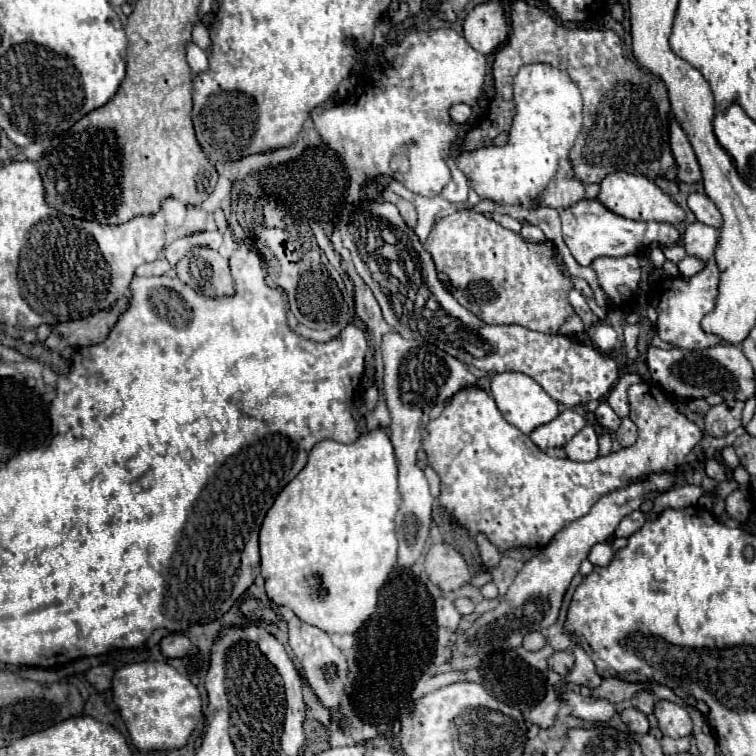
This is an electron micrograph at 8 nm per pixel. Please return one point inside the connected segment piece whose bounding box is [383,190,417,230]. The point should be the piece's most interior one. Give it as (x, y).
(407, 210)

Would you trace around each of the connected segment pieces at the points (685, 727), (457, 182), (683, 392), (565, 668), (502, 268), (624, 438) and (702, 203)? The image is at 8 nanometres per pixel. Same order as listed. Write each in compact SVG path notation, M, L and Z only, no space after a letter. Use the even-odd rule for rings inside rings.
M657 700L653 714L657 716L663 736L681 738L681 736L689 736L693 730L689 712L681 704L675 704L669 700Z
M449 156L445 162L451 170L451 182L443 188L443 198L449 202L465 202L467 200L467 192L469 192L469 184L465 174L455 166L454 159Z
M719 344L705 350L683 350L669 348L661 350L655 346L647 348L647 366L651 378L669 394L685 398L705 398L709 394L721 394L725 400L747 402L755 396L755 374L747 356L741 352L741 346Z
M555 652L549 658L549 666L563 677L573 668L573 664L575 664L575 656L571 652Z
M459 210L435 224L425 242L425 250L433 256L435 268L447 274L453 298L473 314L481 314L485 324L519 324L541 334L559 334L559 326L573 314L573 308L567 302L567 292L573 288L573 284L557 268L555 246L549 240L541 244L529 244L521 240L519 234L503 228L483 214Z
M623 418L621 420L621 426L619 430L615 432L619 444L625 448L625 446L631 446L635 440L637 440L637 426L629 420L629 418Z
M689 194L689 200L687 200L691 212L695 214L695 218L703 224L709 224L713 226L715 230L721 230L721 212L717 210L717 206L705 196L705 194Z

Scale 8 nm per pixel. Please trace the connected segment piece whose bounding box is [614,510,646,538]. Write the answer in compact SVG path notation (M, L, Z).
M635 510L631 514L627 515L619 524L615 530L615 537L628 538L637 532L646 521L646 517L641 510Z

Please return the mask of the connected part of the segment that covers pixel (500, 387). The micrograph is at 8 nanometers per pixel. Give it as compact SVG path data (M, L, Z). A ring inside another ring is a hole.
M503 372L491 376L491 394L499 408L499 412L505 416L505 420L513 426L517 426L523 434L531 434L537 426L543 426L559 416L559 404L527 374L521 372Z

